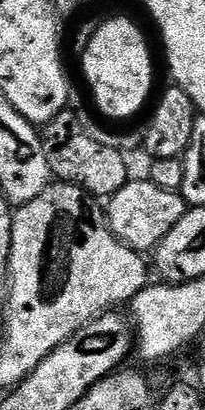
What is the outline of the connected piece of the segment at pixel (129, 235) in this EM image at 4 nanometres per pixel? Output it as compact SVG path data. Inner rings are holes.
M131 179L126 182L116 195L108 198L108 204L105 206L106 222L110 225L110 230L130 249L135 249L137 253L143 255L149 254L157 249L158 245L184 219L188 206L183 199L181 192L173 193L164 191L164 187L156 187L148 179Z

